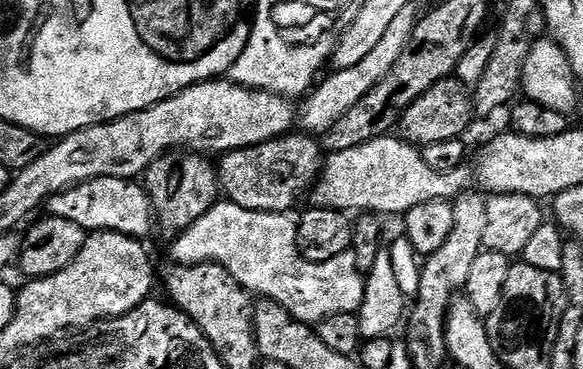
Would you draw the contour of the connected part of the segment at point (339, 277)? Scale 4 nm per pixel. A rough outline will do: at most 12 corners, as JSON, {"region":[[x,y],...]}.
{"region":[[217,201],[175,238],[315,326],[356,313],[355,253],[305,261],[288,213]]}

